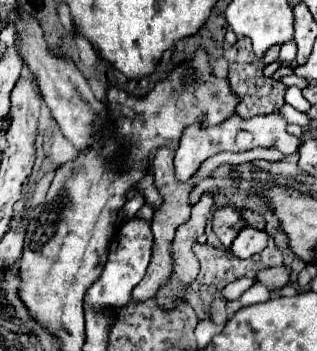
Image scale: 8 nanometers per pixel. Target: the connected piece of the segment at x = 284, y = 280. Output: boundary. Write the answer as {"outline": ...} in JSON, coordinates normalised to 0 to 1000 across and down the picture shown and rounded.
{"outline":[[[890,752],[890,758],[845,764],[845,769],[820,769],[808,792],[833,815],[845,815],[845,826],[877,826],[877,821],[890,821],[890,815],[902,815],[915,803],[915,781],[921,781],[921,769]]]}

